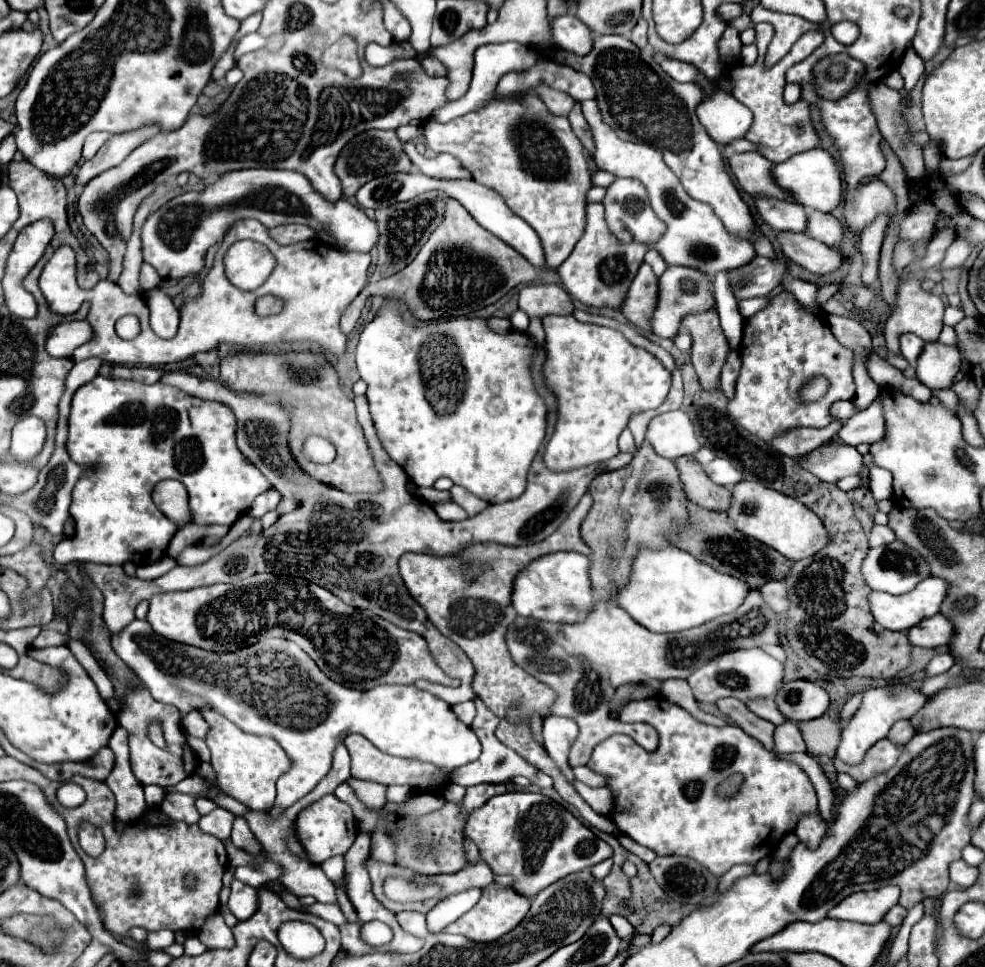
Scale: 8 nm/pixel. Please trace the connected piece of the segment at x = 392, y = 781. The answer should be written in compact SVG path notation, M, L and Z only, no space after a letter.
M347 735L345 737L345 745L347 745L347 751L351 755L351 775L355 779L377 781L377 783L383 783L383 785L409 785L415 791L431 791L431 793L439 791L439 785L433 783L433 777L437 777L439 769L429 765L429 763L425 763L425 761L391 757L391 755L379 751L373 743L369 743L361 735Z

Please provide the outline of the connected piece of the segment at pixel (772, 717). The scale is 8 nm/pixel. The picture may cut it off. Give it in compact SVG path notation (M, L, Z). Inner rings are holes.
M773 697L749 699L749 701L745 701L745 705L747 705L747 709L749 709L749 711L753 711L757 717L767 719L767 721L771 721L771 723L775 723L775 725L779 725L779 723L783 723L783 721L785 721L785 719L783 719L783 715L779 715L779 709L775 707Z

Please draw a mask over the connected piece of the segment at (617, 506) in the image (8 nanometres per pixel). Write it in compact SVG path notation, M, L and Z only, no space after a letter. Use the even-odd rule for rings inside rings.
M649 443L639 447L627 467L607 471L593 479L587 493L593 497L593 505L581 523L581 537L593 551L589 571L591 585L603 599L609 599L617 585L627 581L637 547L665 547L669 543L665 531L673 529L673 521L681 521L679 529L687 525L687 511L683 507L685 495L675 463L655 455Z

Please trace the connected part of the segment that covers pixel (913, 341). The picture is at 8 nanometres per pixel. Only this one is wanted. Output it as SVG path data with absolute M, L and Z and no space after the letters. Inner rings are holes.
M907 333L907 335L901 335L901 353L903 353L903 357L913 365L915 361L917 361L917 357L923 353L923 347L925 347L925 343L923 343L923 339L919 339L917 335L911 335L911 333Z

